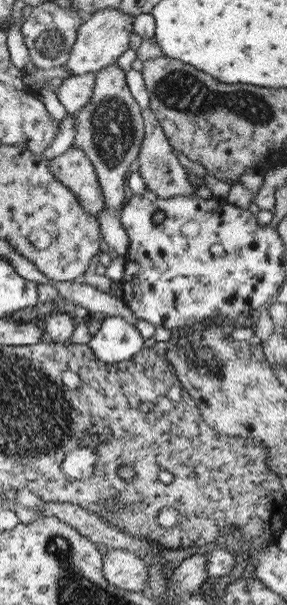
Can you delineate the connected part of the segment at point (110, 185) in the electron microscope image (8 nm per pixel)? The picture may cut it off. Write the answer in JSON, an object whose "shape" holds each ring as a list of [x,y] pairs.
{"shape":[[[116,62],[95,72],[90,100],[73,114],[73,118],[76,135],[71,146],[79,148],[88,157],[97,176],[106,210],[119,216],[125,196],[124,178],[128,166],[136,160],[143,141],[143,120],[141,108],[128,92],[124,73],[116,66]]]}

